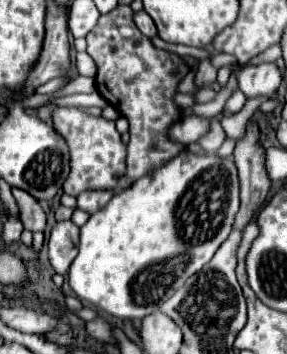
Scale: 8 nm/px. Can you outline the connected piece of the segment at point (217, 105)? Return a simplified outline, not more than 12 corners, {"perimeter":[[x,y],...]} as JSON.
{"perimeter":[[236,74],[211,101],[182,110],[182,118],[196,114],[215,117],[238,88]]}

